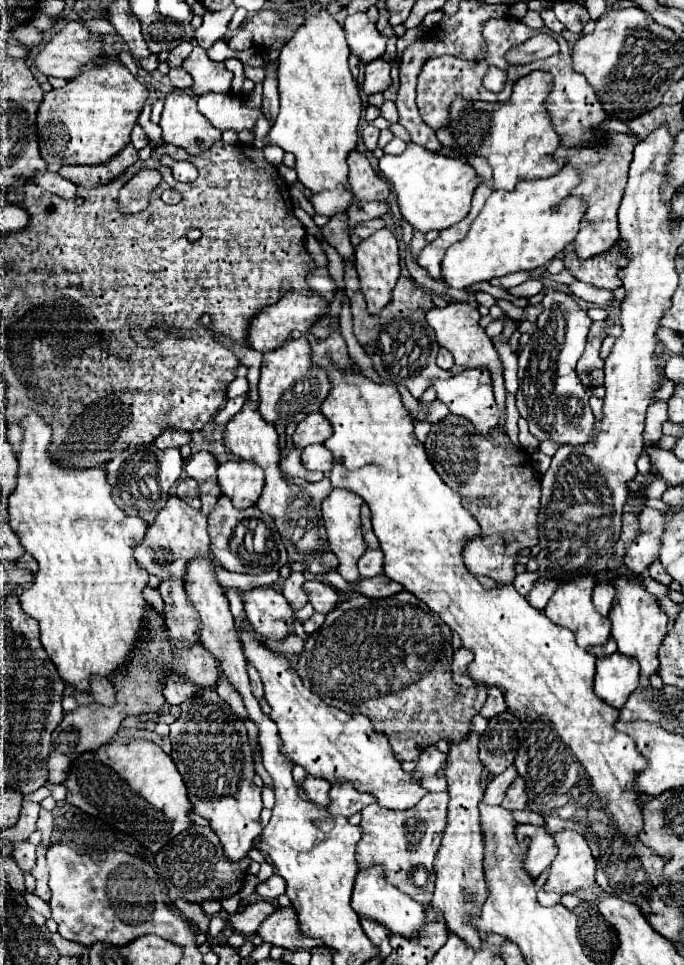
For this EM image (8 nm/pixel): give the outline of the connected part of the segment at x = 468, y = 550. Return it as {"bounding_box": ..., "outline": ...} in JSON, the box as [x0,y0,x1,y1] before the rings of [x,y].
{"bounding_box":[424,415,540,585],"outline":[[[448,415],[442,421],[434,423],[430,427],[430,433],[424,445],[426,445],[428,459],[434,465],[434,469],[440,473],[442,481],[462,497],[462,505],[472,513],[472,517],[478,519],[478,525],[482,529],[484,537],[472,539],[464,547],[462,557],[464,557],[466,569],[472,575],[486,575],[494,579],[498,585],[514,583],[514,577],[516,577],[514,567],[516,567],[518,553],[524,547],[534,547],[538,543],[536,515],[540,511],[540,475],[536,471],[534,461],[530,461],[530,455],[524,449],[515,447],[500,428],[492,429],[488,435],[480,435],[476,433],[474,425],[470,425],[470,421],[458,415]]]}

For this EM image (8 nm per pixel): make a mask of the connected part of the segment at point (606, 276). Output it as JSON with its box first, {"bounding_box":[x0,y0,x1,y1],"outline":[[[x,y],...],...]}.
{"bounding_box":[564,241,626,291],"outline":[[[622,241],[614,245],[608,253],[590,257],[586,261],[580,261],[572,251],[564,255],[564,267],[574,275],[578,281],[590,283],[600,289],[614,291],[620,287],[618,269],[626,267],[626,257],[622,257]]]}

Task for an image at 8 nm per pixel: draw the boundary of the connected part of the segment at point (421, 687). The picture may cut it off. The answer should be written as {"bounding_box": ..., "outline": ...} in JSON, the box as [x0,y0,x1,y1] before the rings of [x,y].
{"bounding_box":[296,591,488,761],"outline":[[[402,591],[386,599],[368,599],[354,593],[326,615],[318,633],[308,637],[304,653],[298,657],[296,671],[304,685],[320,693],[328,705],[342,709],[344,713],[370,717],[376,731],[388,735],[394,755],[400,761],[412,761],[424,751],[424,737],[426,745],[434,745],[440,739],[446,739],[448,743],[462,741],[470,731],[472,717],[480,713],[486,701],[488,689],[484,685],[468,689],[452,681],[452,655],[450,627],[412,593]]]}

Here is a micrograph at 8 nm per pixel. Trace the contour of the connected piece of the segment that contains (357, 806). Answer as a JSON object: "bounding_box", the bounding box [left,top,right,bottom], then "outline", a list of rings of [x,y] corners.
{"bounding_box":[328,781,376,817],"outline":[[[346,781],[332,785],[330,799],[332,803],[328,811],[334,815],[342,815],[342,817],[352,817],[354,813],[360,813],[360,809],[376,801],[376,797],[370,797],[370,793],[356,791],[354,785],[346,785]]]}

